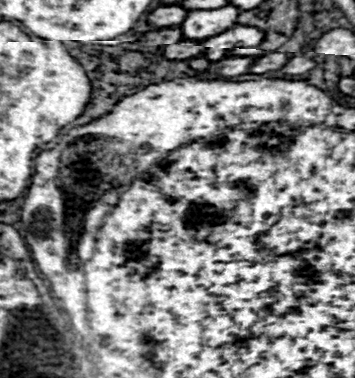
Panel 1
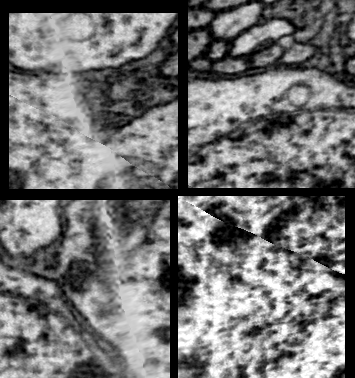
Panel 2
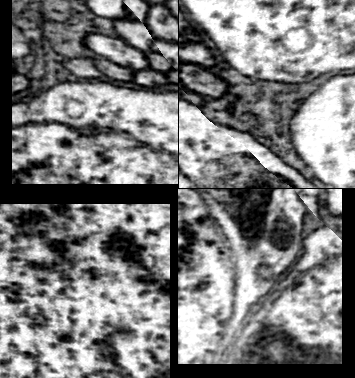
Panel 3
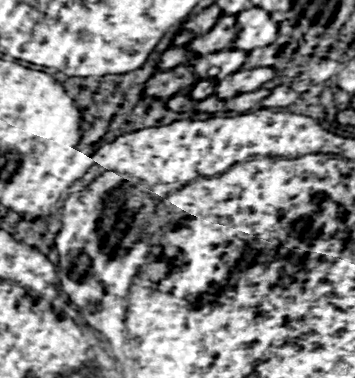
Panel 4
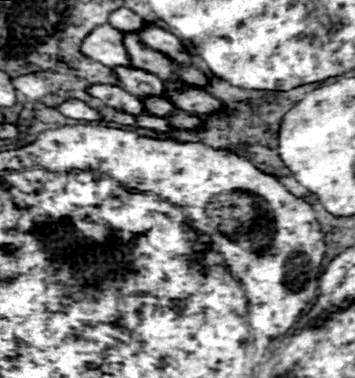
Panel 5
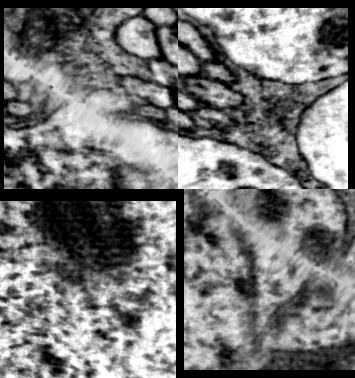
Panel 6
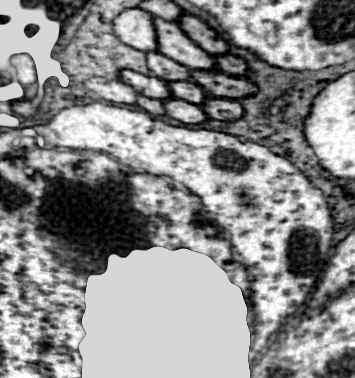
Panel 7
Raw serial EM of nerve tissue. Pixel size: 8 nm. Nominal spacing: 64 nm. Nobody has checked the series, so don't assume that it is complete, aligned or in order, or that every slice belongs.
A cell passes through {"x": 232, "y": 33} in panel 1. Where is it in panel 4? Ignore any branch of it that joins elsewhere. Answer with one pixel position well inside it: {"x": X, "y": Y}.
{"x": 246, "y": 82}

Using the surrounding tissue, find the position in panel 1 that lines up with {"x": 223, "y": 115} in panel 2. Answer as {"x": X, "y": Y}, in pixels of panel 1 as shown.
{"x": 208, "y": 118}

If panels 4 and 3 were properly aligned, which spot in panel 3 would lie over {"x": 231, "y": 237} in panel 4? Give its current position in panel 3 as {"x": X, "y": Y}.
{"x": 136, "y": 225}

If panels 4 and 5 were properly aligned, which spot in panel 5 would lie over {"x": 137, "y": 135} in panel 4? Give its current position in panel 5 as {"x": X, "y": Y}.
{"x": 215, "y": 149}

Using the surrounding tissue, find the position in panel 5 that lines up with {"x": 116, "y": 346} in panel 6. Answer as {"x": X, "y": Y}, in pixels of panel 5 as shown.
{"x": 119, "y": 362}

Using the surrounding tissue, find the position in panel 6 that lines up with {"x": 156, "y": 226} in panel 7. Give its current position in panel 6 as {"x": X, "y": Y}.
{"x": 147, "y": 233}

